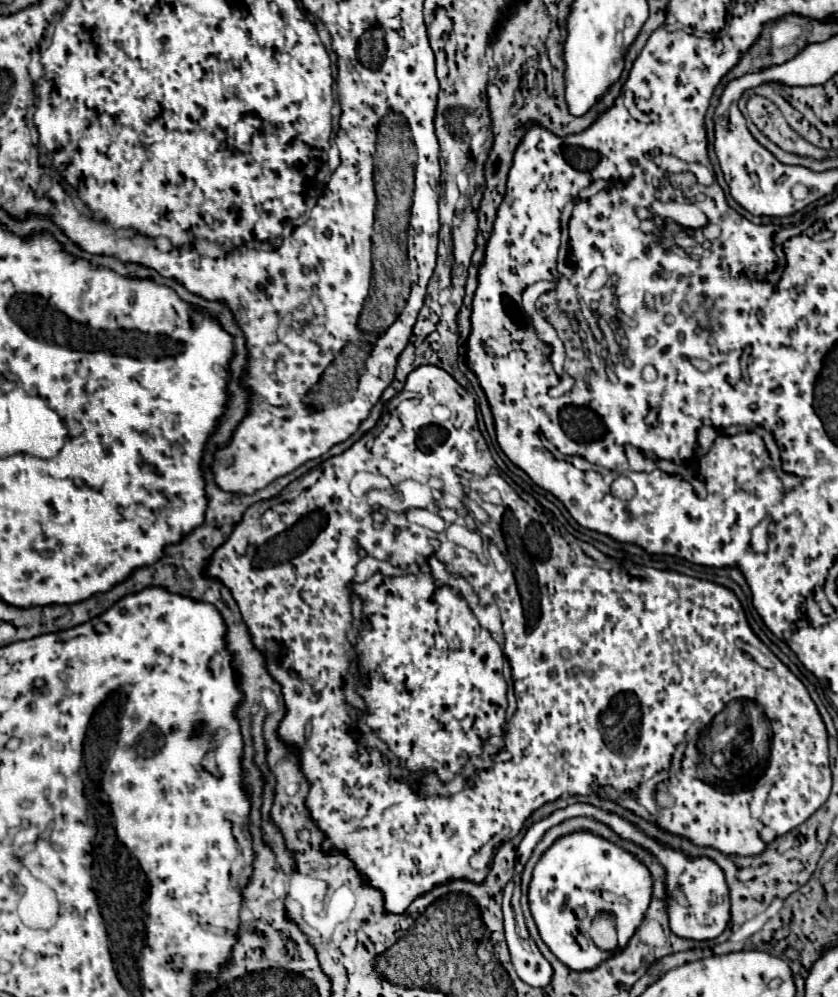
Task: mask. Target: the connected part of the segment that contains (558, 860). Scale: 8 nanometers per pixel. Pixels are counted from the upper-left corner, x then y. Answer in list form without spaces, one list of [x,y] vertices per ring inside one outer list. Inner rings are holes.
[[[575,832],[559,838],[537,862],[529,884],[529,906],[543,942],[565,966],[577,972],[599,966],[611,954],[599,950],[591,938],[587,938],[589,944],[581,948],[575,942],[575,936],[579,932],[585,932],[587,936],[587,928],[591,926],[593,918],[599,916],[601,912],[609,912],[613,914],[615,920],[619,948],[625,948],[629,938],[637,930],[637,924],[641,924],[645,916],[649,896],[651,896],[649,870],[619,846],[591,832]],[[579,906],[583,906],[587,912],[583,920],[579,920],[573,912]]]

